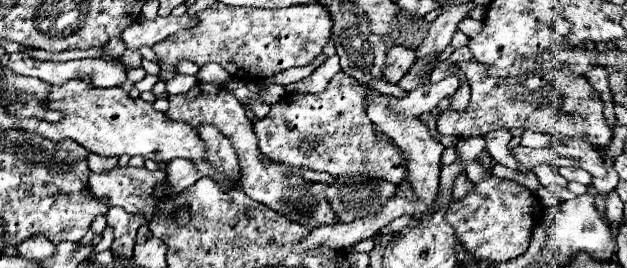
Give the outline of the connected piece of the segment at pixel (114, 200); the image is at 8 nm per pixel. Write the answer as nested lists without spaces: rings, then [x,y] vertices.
[[[114,168],[112,172],[90,172],[88,176],[88,190],[92,192],[92,196],[96,196],[96,200],[108,204],[108,208],[120,206],[126,212],[140,212],[144,214],[146,220],[152,218],[154,214],[154,206],[156,206],[156,196],[152,196],[152,190],[156,186],[164,186],[164,170],[156,170],[156,172],[148,172],[146,168]]]

